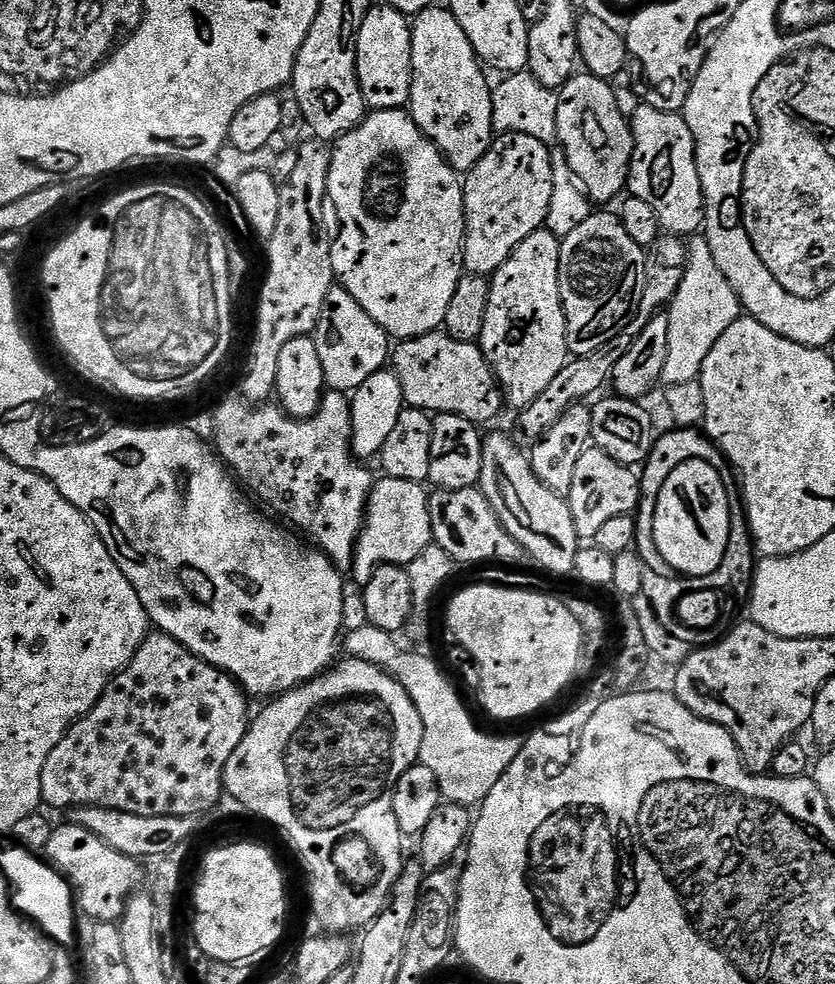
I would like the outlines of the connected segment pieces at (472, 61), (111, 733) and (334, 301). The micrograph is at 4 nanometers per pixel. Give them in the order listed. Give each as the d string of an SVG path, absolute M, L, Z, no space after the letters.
M447 7L422 10L412 25L412 89L408 104L414 122L434 142L458 174L466 174L492 149L494 131L491 120L492 88L484 77L486 68L478 59L470 38L458 26L458 18Z
M159 630L153 631L142 642L142 646L136 651L127 668L108 683L102 698L98 698L95 706L68 729L62 742L58 742L54 750L50 750L50 758L46 758L46 766L42 766L41 801L52 808L65 808L65 810L82 806L106 806L110 810L126 810L126 814L143 816L201 816L205 812L211 812L217 807L215 804L219 802L220 796L225 795L226 762L230 762L230 754L238 750L238 742L242 742L242 738L248 732L250 723L248 703L250 703L249 697L233 676L228 676L220 668L200 660L193 652L182 647L174 637L167 636Z
M333 286L322 302L322 314L316 323L314 339L318 346L318 358L322 362L324 383L331 391L351 394L366 378L385 371L390 360L388 333L362 310L362 305L345 288Z

